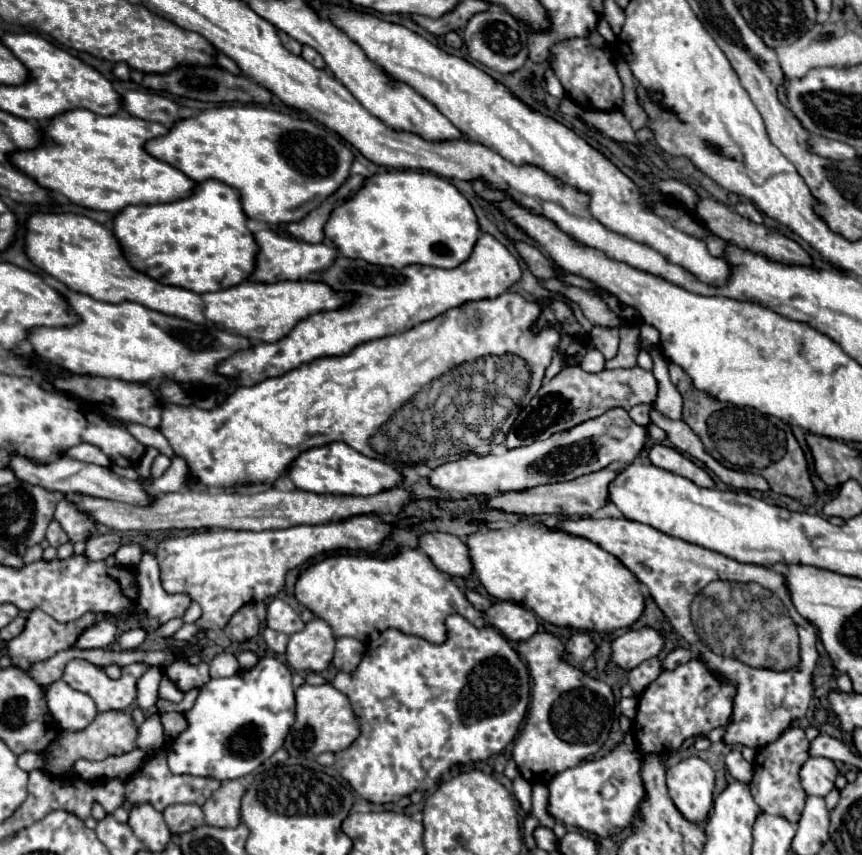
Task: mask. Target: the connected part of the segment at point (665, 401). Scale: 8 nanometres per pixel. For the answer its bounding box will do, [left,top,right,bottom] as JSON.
[656,365,682,419]

